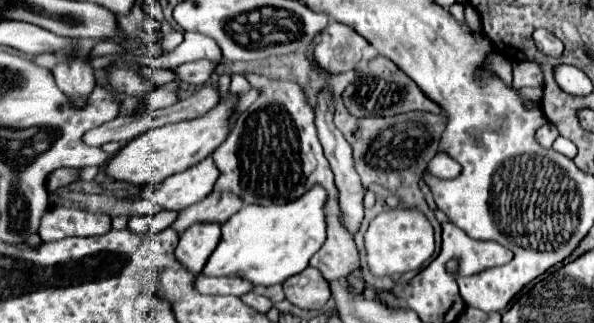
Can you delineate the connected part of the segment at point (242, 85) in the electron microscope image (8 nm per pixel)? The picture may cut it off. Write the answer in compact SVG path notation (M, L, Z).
M233 74L231 76L231 94L235 94L237 98L247 94L251 90L251 84L247 82L245 76L239 76L239 74Z

